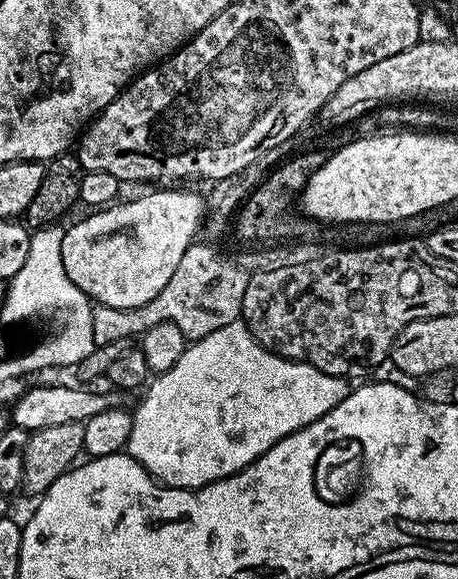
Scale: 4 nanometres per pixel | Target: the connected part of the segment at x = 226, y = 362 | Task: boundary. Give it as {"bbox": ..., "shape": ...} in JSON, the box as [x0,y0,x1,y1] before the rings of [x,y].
{"bbox":[127,319,323,489],"shape":[[[238,319],[226,326],[221,326],[217,331],[212,331],[206,338],[186,344],[183,356],[179,363],[171,367],[165,373],[158,373],[148,382],[144,390],[145,398],[141,406],[133,413],[133,426],[129,436],[127,452],[130,457],[135,457],[151,476],[156,477],[162,485],[171,489],[202,489],[204,485],[210,485],[220,477],[230,477],[240,469],[246,469],[259,455],[263,455],[273,446],[276,441],[291,435],[296,429],[302,429],[304,425],[311,424],[319,416],[317,409],[317,380],[322,380],[323,375],[315,367],[305,365],[301,361],[288,361],[273,353],[270,349],[264,349],[258,341],[253,338],[251,331],[245,326],[244,321]]]}

